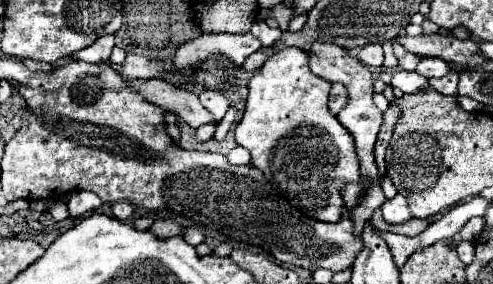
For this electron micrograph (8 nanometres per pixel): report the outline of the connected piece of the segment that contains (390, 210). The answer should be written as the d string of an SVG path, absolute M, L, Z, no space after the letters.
M397 194L391 200L385 200L383 206L381 206L381 210L383 210L383 218L389 224L401 224L401 222L407 222L409 218L413 218L411 212L409 212L409 208L407 208L407 200L401 194Z

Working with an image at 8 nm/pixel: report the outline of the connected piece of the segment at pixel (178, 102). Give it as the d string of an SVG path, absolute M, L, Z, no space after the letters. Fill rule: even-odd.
M131 80L129 88L141 94L145 100L161 106L163 110L183 118L191 128L199 128L203 124L215 124L211 112L207 112L197 94L179 90L167 80Z

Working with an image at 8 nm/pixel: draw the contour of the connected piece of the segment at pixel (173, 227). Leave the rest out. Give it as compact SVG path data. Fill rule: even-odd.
M155 220L151 230L153 230L153 234L157 238L171 238L171 236L179 234L181 226L177 222L173 222L173 220Z

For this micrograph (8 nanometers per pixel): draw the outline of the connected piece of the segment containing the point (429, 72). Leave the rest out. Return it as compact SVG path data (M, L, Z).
M423 58L419 64L417 64L417 74L425 76L425 78L441 78L445 74L451 72L449 68L449 62L441 60L441 58Z

